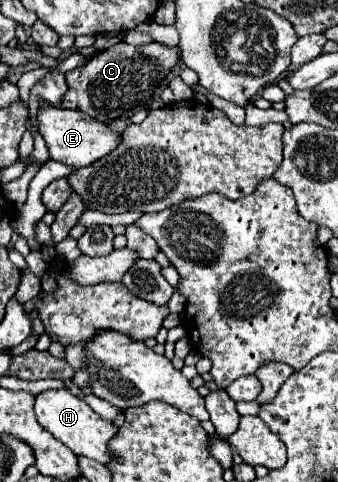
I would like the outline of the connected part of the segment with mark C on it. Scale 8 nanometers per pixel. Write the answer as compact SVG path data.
M119 41L115 47L89 57L87 65L75 67L65 73L69 91L63 97L61 105L67 109L83 111L93 119L109 123L127 111L147 105L157 87L177 63L181 63L179 47L167 47L163 43L129 45L125 41Z

